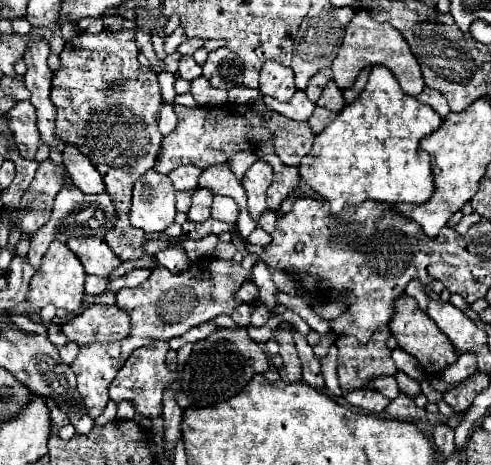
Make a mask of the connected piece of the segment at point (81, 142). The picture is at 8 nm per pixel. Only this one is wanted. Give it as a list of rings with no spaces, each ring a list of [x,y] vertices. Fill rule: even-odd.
[[[121,29],[121,31],[103,31],[99,35],[91,33],[79,33],[69,43],[65,43],[65,49],[61,51],[61,67],[53,73],[51,83],[51,101],[57,105],[57,137],[63,141],[75,145],[81,153],[85,153],[101,173],[107,193],[113,197],[113,203],[117,207],[117,223],[113,231],[105,235],[107,245],[111,251],[122,261],[135,260],[145,255],[153,258],[153,254],[146,253],[143,245],[147,241],[145,233],[141,229],[135,229],[129,225],[129,205],[131,205],[131,189],[137,177],[141,173],[149,171],[161,151],[161,133],[157,129],[157,117],[161,109],[161,87],[157,81],[157,73],[143,67],[137,61],[139,49],[135,45],[135,33],[133,29]]]

